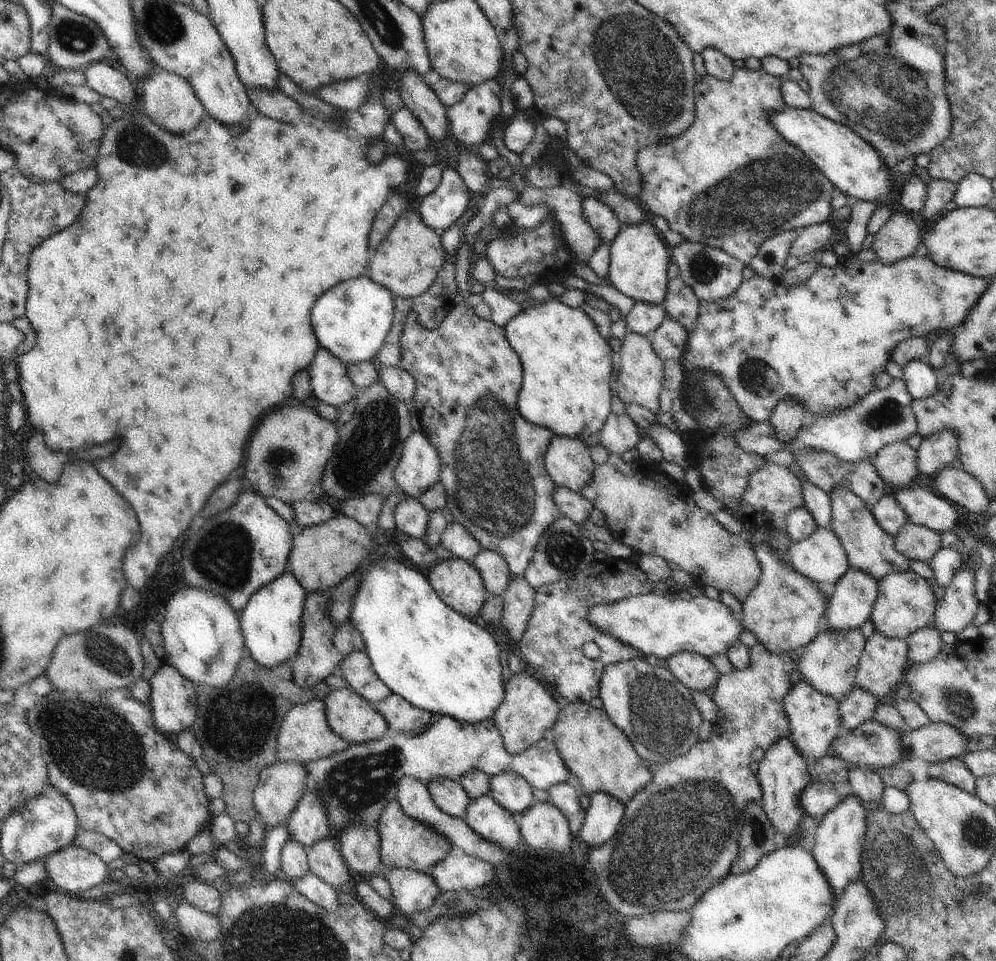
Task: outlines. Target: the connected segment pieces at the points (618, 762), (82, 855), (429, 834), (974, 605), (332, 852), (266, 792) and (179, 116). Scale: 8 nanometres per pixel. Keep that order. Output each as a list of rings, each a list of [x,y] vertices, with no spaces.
[[[589,702],[563,703],[549,736],[588,797],[595,792],[603,792],[628,804],[636,793],[651,783],[649,762],[638,756],[631,740],[610,720],[608,713]]]
[[[70,844],[45,859],[47,877],[58,889],[76,896],[106,880],[108,865],[97,854]]]
[[[397,799],[386,806],[376,826],[381,836],[382,872],[390,867],[414,869],[419,873],[430,872],[451,852],[456,851],[442,833],[431,829],[425,822],[415,821],[415,818],[408,816]]]
[[[973,568],[960,569],[945,587],[942,600],[937,600],[932,625],[941,633],[960,634],[976,618],[980,604],[974,589],[973,573]]]
[[[329,836],[307,848],[307,861],[309,870],[320,880],[340,891],[350,887],[353,874]]]
[[[276,761],[259,774],[258,784],[253,792],[253,803],[260,813],[267,832],[272,830],[273,826],[280,825],[282,821],[288,819],[298,801],[306,794],[307,766],[305,764],[298,761]]]
[[[162,70],[159,74],[144,80],[142,86],[144,93],[144,112],[158,126],[165,128],[175,135],[190,135],[200,124],[200,121],[207,116],[207,110],[202,102],[195,95],[192,85],[186,82],[183,76]]]

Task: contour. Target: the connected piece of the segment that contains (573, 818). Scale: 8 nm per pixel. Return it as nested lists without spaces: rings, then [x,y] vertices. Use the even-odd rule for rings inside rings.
[[[560,783],[548,789],[549,801],[560,810],[569,822],[570,832],[576,837],[582,830],[586,811],[580,807],[574,787]]]

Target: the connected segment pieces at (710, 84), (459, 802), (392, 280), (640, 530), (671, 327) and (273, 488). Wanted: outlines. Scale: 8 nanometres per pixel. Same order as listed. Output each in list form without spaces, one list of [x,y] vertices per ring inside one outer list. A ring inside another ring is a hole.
[[[747,67],[736,69],[732,78],[727,81],[718,80],[715,76],[708,74],[704,77],[698,77],[693,94],[695,96],[696,114],[690,128],[687,128],[674,139],[666,140],[662,143],[654,143],[637,154],[637,167],[642,179],[642,190],[638,197],[638,202],[642,202],[652,214],[662,216],[668,222],[669,227],[682,234],[686,241],[725,250],[728,254],[741,260],[745,265],[754,258],[760,245],[768,238],[828,221],[830,209],[832,209],[834,184],[822,174],[821,170],[817,170],[817,166],[796,145],[782,138],[782,135],[777,130],[774,130],[774,127],[769,123],[769,116],[772,113],[777,113],[777,110],[786,105],[781,93],[781,81],[781,77],[770,75],[763,68],[754,70]]]
[[[434,777],[427,784],[434,804],[442,812],[453,817],[464,818],[467,806],[472,800],[458,780]]]
[[[407,208],[386,235],[386,240],[378,246],[366,274],[398,297],[419,297],[429,290],[446,262],[447,252],[442,246],[442,235],[442,231],[424,224],[419,212]]]
[[[610,454],[606,462],[595,465],[591,481],[579,493],[604,513],[607,526],[614,540],[640,554],[658,555],[664,558],[671,570],[684,570],[695,580],[694,591],[714,587],[720,592],[734,594],[736,600],[744,602],[750,591],[758,584],[761,564],[755,555],[752,537],[755,529],[745,526],[740,533],[734,534],[722,526],[712,513],[698,507],[692,494],[678,482],[670,480],[657,462],[642,458],[624,462],[621,454]]]
[[[667,317],[652,333],[653,349],[662,360],[679,359],[685,351],[689,332],[677,320]]]
[[[314,401],[290,402],[290,406],[270,412],[256,428],[248,446],[244,474],[252,492],[263,497],[276,496],[292,506],[300,501],[318,502],[325,498],[321,487],[323,472],[339,441],[339,428],[318,414]]]

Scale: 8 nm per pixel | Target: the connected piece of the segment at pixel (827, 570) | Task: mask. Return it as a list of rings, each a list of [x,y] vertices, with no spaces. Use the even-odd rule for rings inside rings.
[[[817,527],[808,538],[793,543],[787,552],[787,561],[798,573],[829,588],[850,567],[836,533],[828,527]]]

